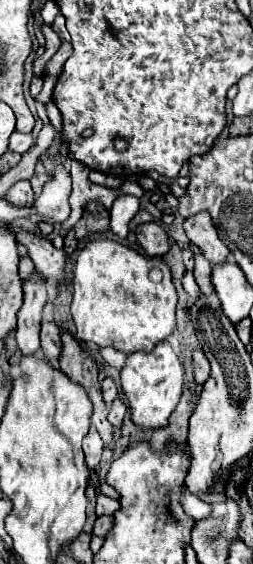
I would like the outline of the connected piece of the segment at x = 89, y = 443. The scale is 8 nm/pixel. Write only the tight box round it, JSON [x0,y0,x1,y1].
[83,425,103,469]

